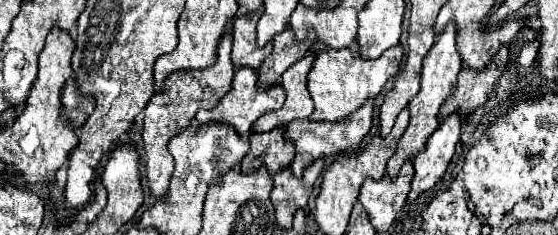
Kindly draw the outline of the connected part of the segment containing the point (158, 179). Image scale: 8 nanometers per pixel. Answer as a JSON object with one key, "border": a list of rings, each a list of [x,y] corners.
{"border":[[[224,35],[218,47],[218,61],[212,67],[196,69],[196,71],[176,71],[164,81],[164,91],[154,95],[146,109],[144,109],[144,151],[146,151],[146,179],[150,187],[150,195],[154,199],[164,199],[164,193],[168,191],[170,175],[174,171],[174,159],[168,151],[168,143],[174,135],[184,131],[194,115],[200,109],[212,109],[224,95],[230,91],[230,81],[234,77],[234,65],[230,61],[230,49],[232,49],[232,35]]]}

